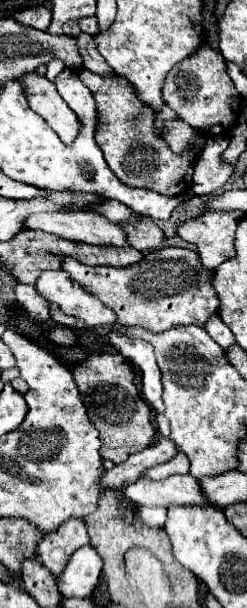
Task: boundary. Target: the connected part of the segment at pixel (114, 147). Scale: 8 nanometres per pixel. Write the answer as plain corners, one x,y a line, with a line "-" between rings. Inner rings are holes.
87,69
79,71
81,83
91,89
97,103
97,127
95,141
105,155
111,171
129,187
145,187
161,191
165,195
181,195
191,189
189,181
193,175
193,165
185,157
173,157
165,141
155,135
155,117
137,101
133,87
123,77
99,77

